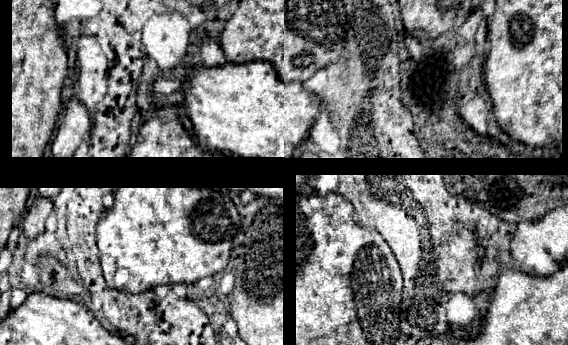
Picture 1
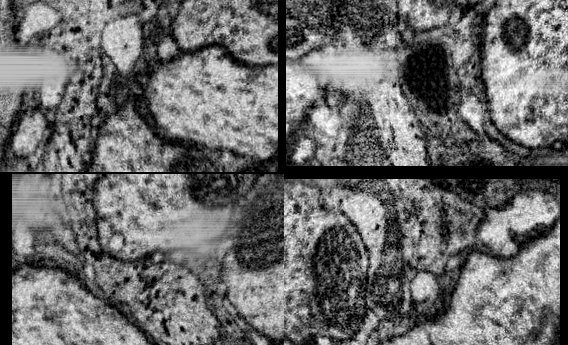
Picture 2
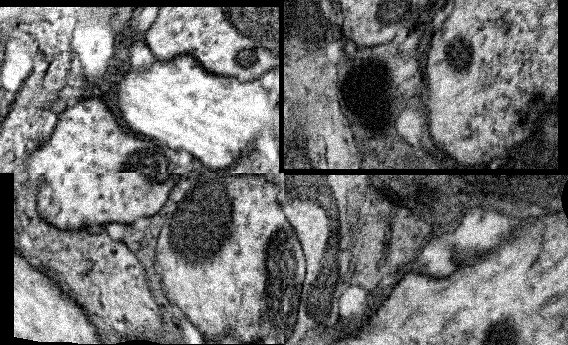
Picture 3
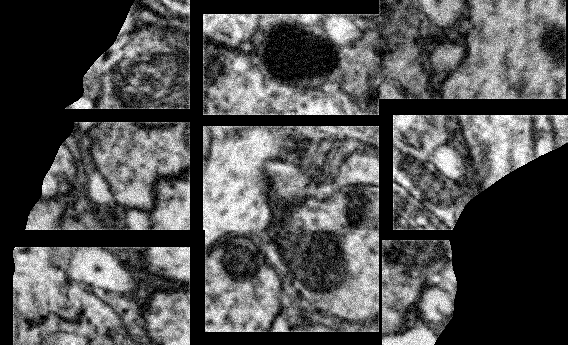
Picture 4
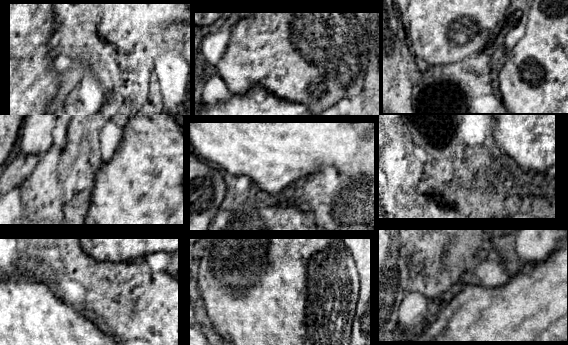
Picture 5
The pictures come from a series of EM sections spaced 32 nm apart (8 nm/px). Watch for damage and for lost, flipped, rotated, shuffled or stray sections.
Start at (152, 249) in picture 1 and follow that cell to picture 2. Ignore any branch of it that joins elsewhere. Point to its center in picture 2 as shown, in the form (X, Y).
(160, 197)

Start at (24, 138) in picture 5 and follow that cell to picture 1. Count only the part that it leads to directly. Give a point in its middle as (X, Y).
(78, 123)

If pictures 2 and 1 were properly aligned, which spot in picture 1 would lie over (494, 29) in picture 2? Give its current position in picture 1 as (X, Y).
(501, 25)

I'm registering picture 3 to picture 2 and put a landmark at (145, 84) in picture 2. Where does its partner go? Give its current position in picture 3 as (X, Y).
(114, 81)

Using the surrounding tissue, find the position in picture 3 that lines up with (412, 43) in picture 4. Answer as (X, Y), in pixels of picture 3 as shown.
(429, 224)

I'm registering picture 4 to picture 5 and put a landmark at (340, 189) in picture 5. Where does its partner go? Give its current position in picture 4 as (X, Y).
(301, 166)

